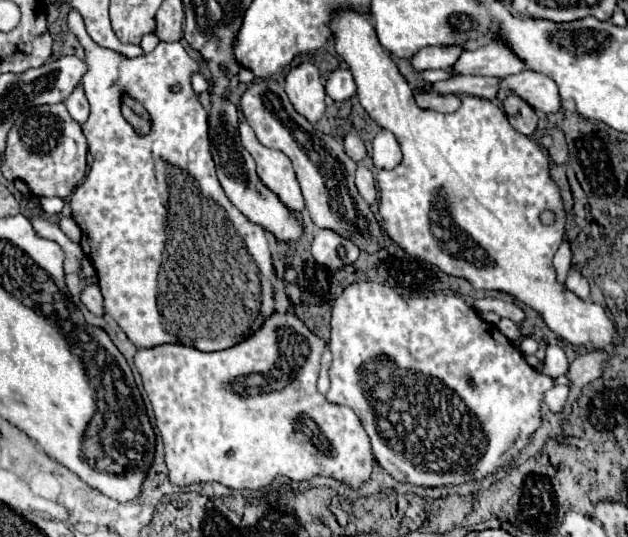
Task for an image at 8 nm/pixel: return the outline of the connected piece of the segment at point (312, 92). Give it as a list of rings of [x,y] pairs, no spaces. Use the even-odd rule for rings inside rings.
[[[302,63],[290,69],[286,75],[286,93],[294,109],[310,123],[318,123],[324,117],[326,91],[316,65]]]

